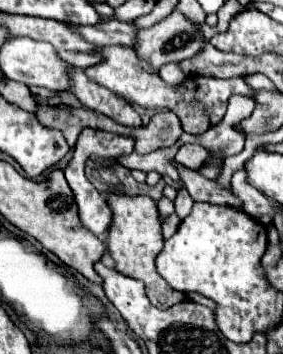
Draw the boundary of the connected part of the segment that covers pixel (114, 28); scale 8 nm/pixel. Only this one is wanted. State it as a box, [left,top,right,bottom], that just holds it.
[69,19,137,47]

